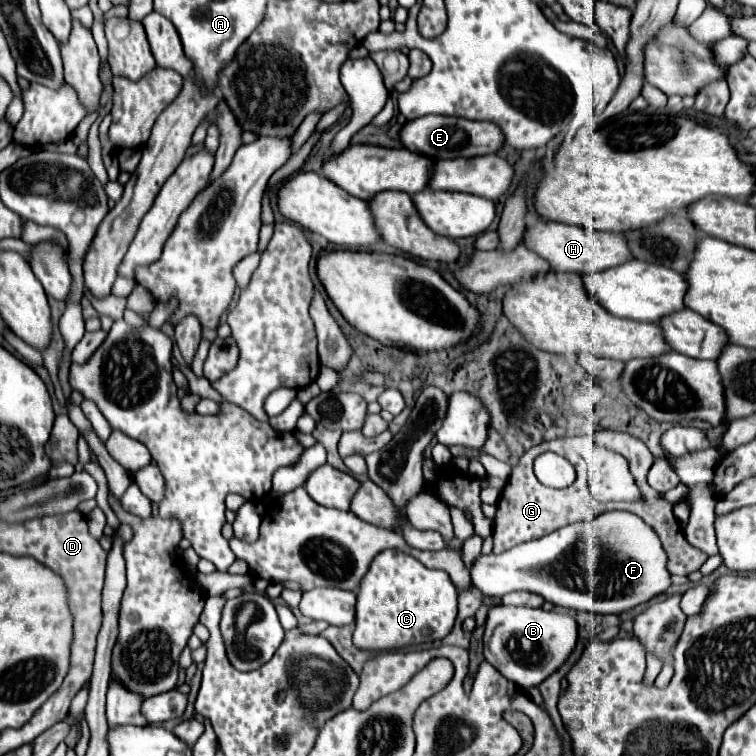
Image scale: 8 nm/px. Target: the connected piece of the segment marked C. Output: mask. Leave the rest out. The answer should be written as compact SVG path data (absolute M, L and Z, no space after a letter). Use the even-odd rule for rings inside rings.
M402 550L380 552L358 588L354 642L362 650L392 650L444 638L458 614L458 592L444 570L432 570Z

